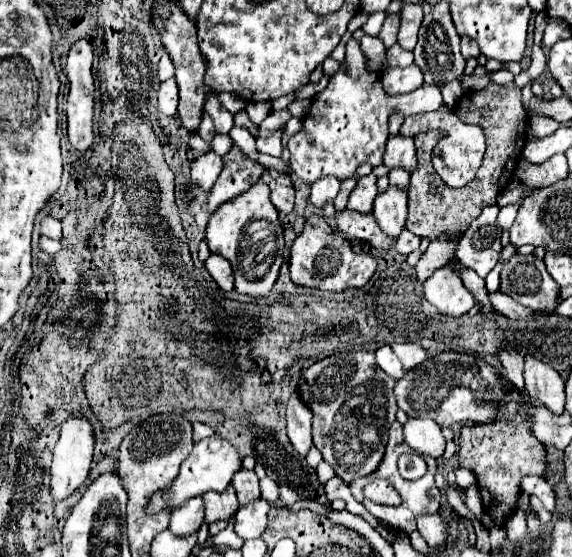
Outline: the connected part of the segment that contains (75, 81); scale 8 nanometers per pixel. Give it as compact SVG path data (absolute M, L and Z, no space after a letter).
M88 40L72 44L66 60L66 76L70 80L70 94L66 106L68 140L76 150L86 150L92 144L92 106L94 106L94 80L92 80L92 46Z

